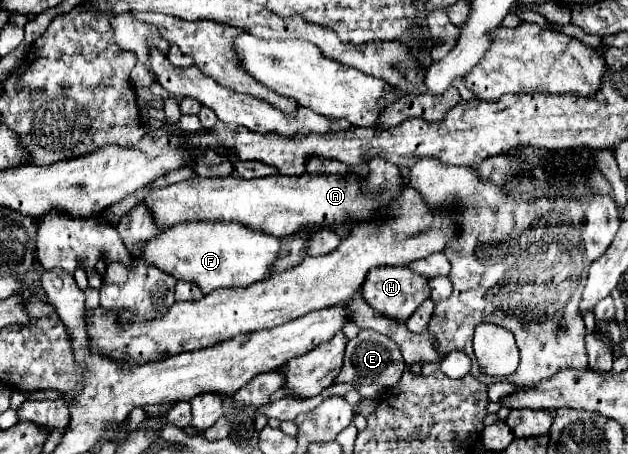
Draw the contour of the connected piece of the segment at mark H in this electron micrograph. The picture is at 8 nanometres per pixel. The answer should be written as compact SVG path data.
M396 265L396 267L376 267L372 271L368 271L368 279L362 285L362 297L366 299L366 303L370 307L374 307L376 311L388 315L390 319L404 323L414 311L416 307L430 297L430 285L428 285L428 277L414 273L408 265Z

